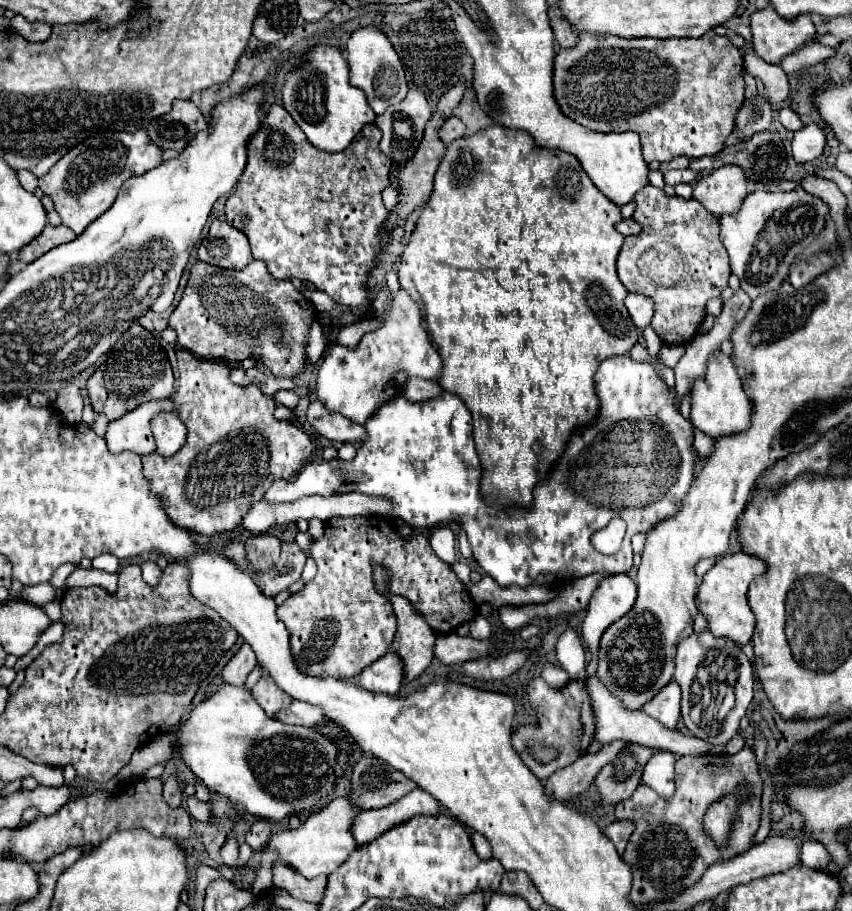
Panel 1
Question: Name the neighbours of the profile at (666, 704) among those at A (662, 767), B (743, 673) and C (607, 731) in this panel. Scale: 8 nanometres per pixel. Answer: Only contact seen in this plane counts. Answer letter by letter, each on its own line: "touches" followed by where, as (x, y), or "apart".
A: apart
B: touches (680, 695)
C: touches (658, 721)

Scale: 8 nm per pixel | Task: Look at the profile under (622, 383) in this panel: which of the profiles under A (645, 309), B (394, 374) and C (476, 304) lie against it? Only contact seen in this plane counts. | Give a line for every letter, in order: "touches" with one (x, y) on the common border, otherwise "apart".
A: apart
B: touches (381, 406)
C: touches (552, 463)

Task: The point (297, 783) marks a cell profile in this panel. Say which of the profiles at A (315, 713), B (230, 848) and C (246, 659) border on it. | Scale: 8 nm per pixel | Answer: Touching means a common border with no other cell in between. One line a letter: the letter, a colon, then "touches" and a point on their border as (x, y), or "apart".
A: touches (294, 724)
B: apart
C: touches (233, 683)

